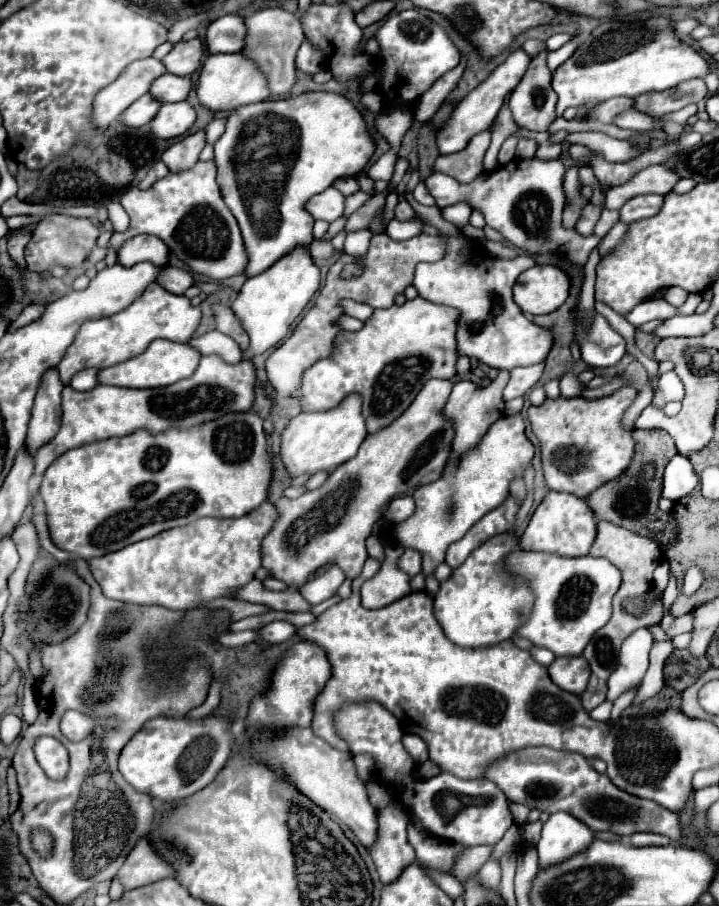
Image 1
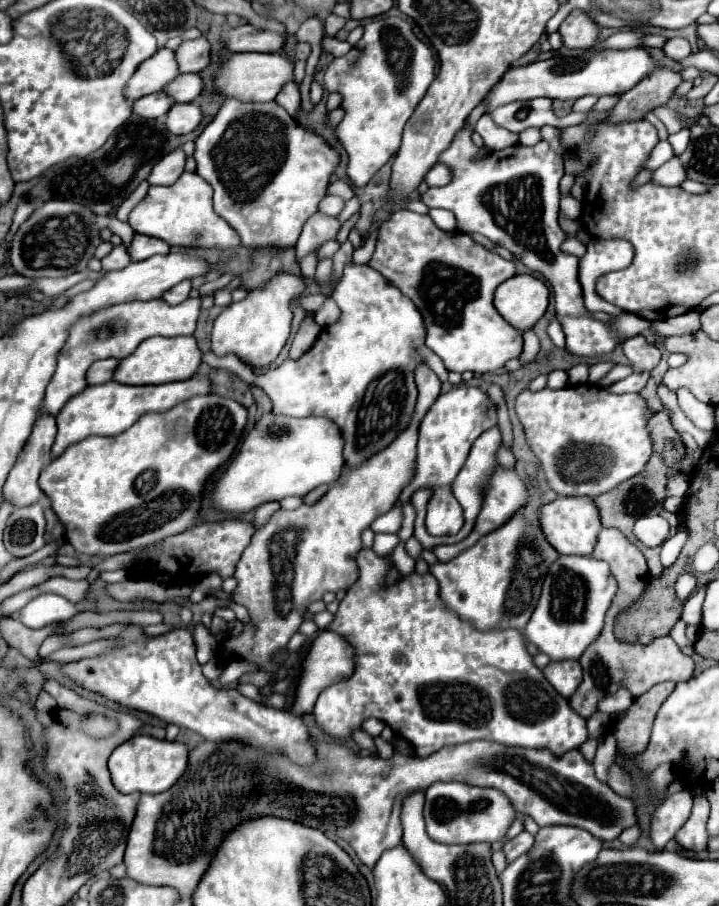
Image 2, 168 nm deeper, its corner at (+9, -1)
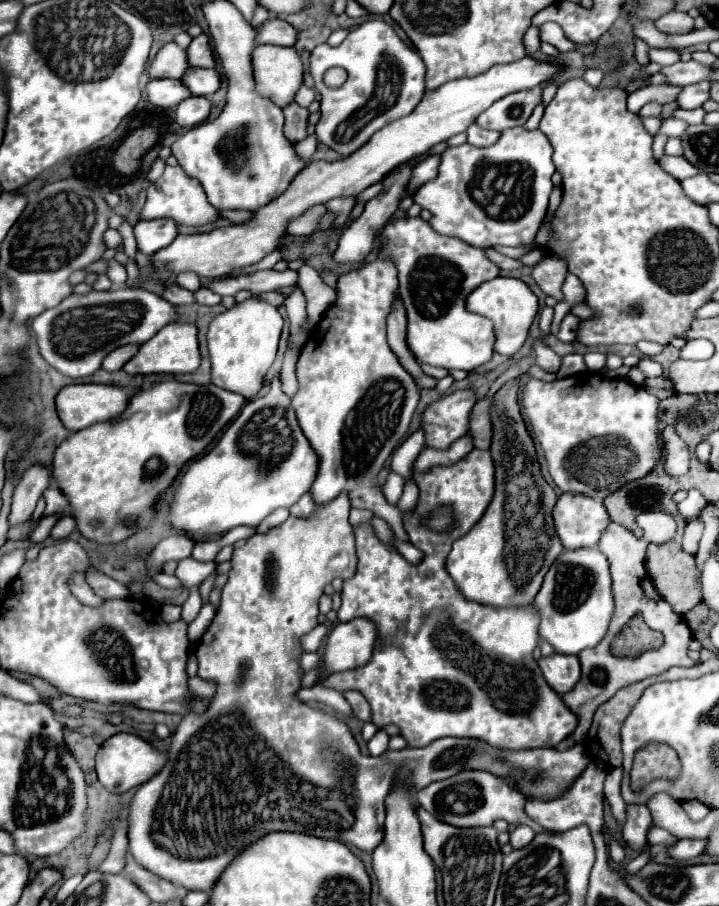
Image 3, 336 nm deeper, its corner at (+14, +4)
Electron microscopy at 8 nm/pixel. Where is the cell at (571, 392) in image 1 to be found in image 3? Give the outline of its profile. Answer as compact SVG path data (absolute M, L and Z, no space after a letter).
M588 352L584 356L584 360L586 360L588 370L592 370L592 372L600 372L606 366L606 354L600 354L600 352Z

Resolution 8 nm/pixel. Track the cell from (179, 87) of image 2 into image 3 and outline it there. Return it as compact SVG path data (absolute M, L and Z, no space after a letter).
M188 68L182 76L184 86L190 88L194 96L212 96L220 88L222 80L224 78L218 74L218 70L208 68Z

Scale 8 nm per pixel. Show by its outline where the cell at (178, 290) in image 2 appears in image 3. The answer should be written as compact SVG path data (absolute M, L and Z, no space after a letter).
M178 284L168 286L168 288L164 290L164 298L166 298L170 304L174 304L174 306L186 306L186 304L194 304L194 302L196 302L196 300L194 300L194 294L192 294L190 290L178 286Z

